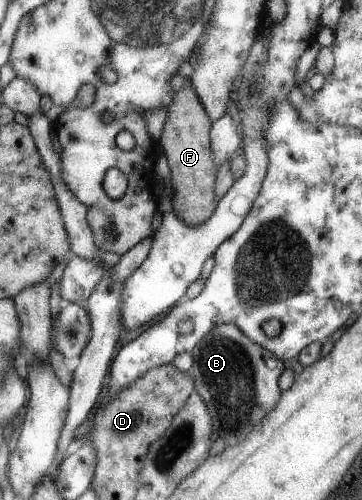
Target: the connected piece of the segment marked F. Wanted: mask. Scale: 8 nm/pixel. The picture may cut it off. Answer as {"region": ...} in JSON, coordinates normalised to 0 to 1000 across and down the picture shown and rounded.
{"region":[[[528,154],[497,182],[486,182],[472,196],[464,234],[442,268],[442,290],[461,314],[475,352],[475,414],[492,434],[519,450],[558,450],[569,438],[588,432],[602,410],[591,368],[599,366],[599,332],[591,326],[586,290],[588,244],[569,226],[569,216],[530,174]]]}

